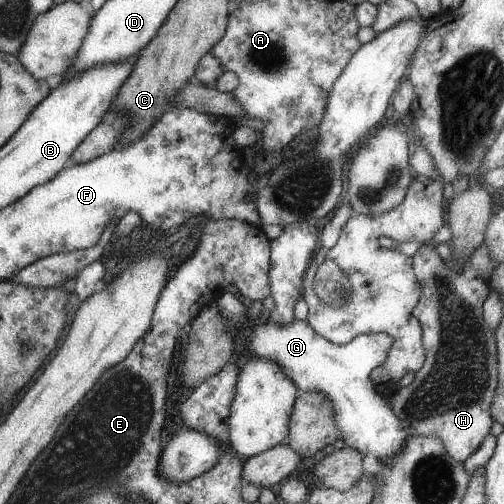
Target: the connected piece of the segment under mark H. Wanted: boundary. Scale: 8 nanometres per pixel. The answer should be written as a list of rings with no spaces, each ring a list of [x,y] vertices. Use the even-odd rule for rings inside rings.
[[[433,242],[424,243],[424,246],[420,248],[418,252],[416,252],[416,254],[413,256],[412,268],[415,277],[420,283],[422,291],[420,300],[414,307],[413,315],[416,317],[416,320],[418,320],[420,326],[422,327],[426,358],[422,368],[415,374],[413,382],[405,387],[400,387],[394,393],[392,398],[390,398],[389,406],[395,415],[402,420],[402,422],[408,422],[408,424],[410,424],[409,432],[418,433],[421,435],[437,436],[444,443],[447,453],[450,454],[451,457],[454,457],[459,463],[464,464],[465,460],[471,454],[474,454],[476,450],[478,450],[478,447],[482,444],[482,441],[490,432],[493,422],[490,407],[493,401],[494,391],[498,386],[498,355],[495,334],[483,317],[483,304],[488,296],[490,286],[488,286],[482,279],[477,279],[476,277],[468,278],[468,276],[466,276],[464,273],[459,273],[458,271],[452,270],[447,265],[447,262],[438,254],[438,252],[436,252],[436,247]]]

